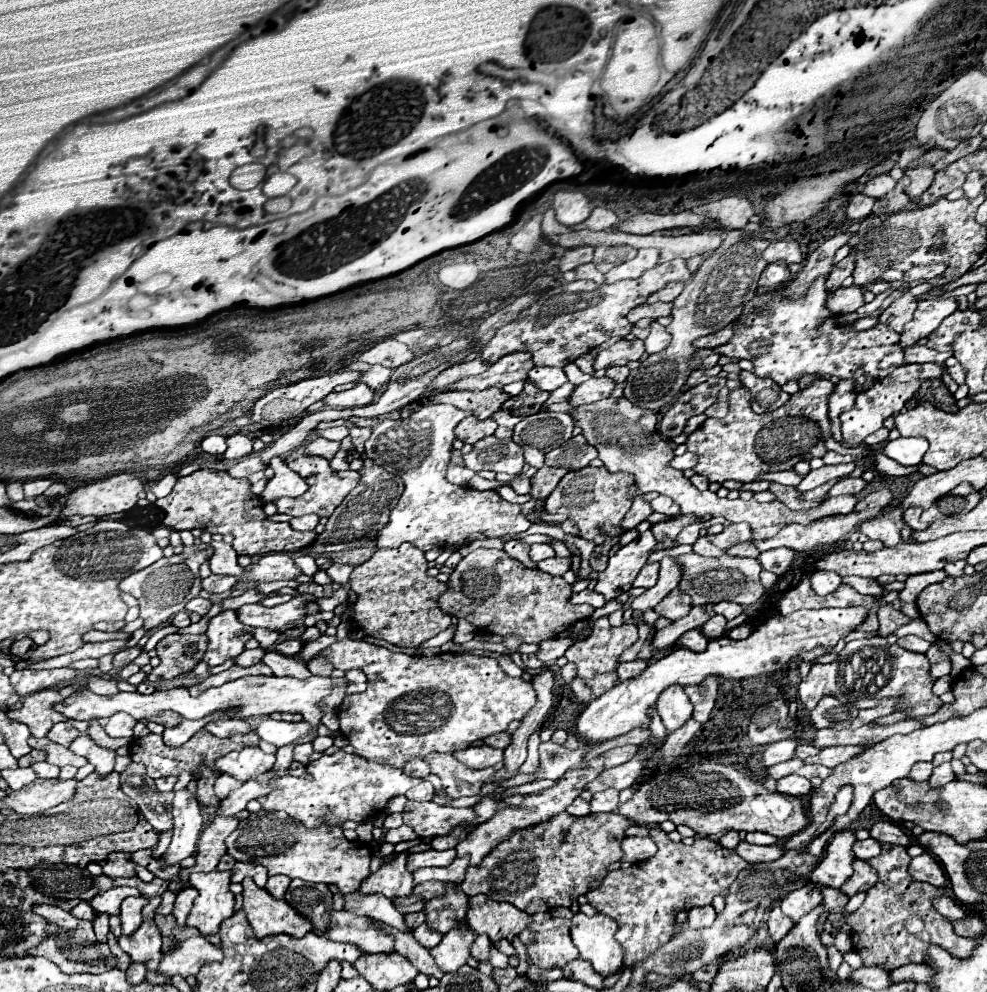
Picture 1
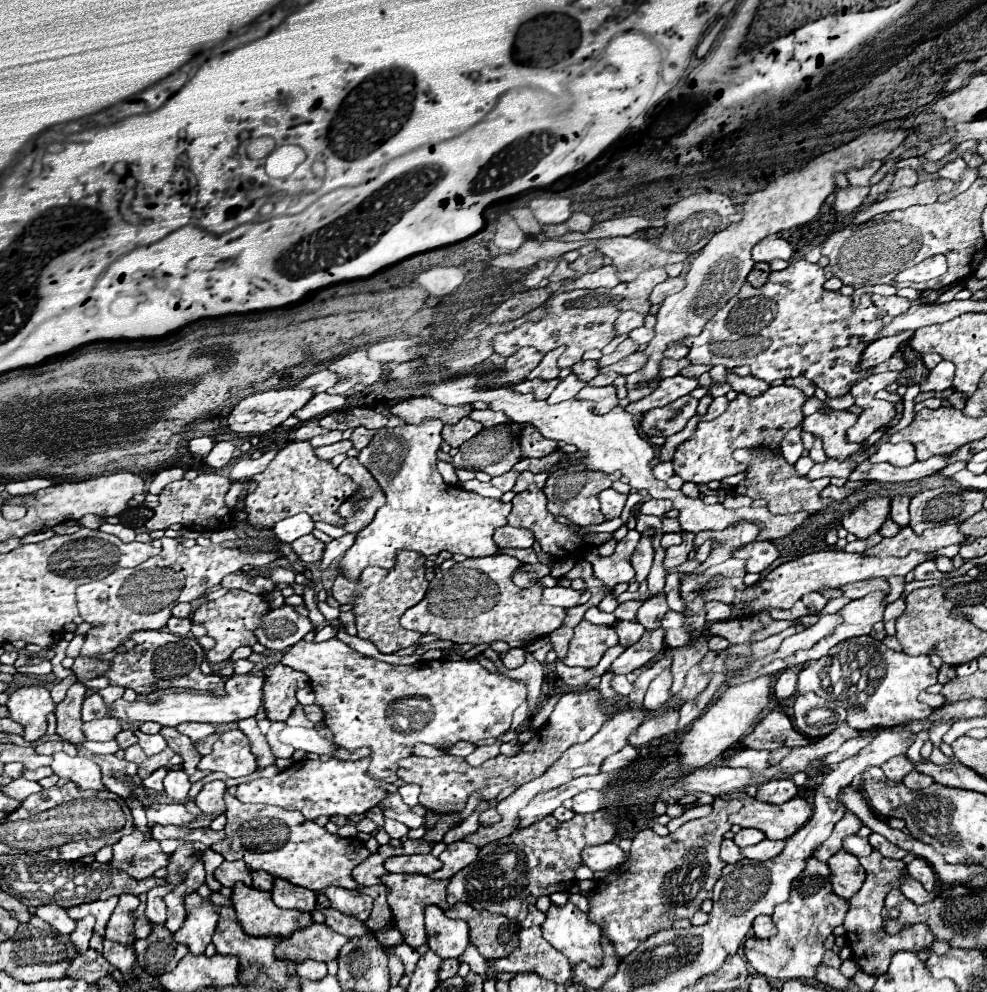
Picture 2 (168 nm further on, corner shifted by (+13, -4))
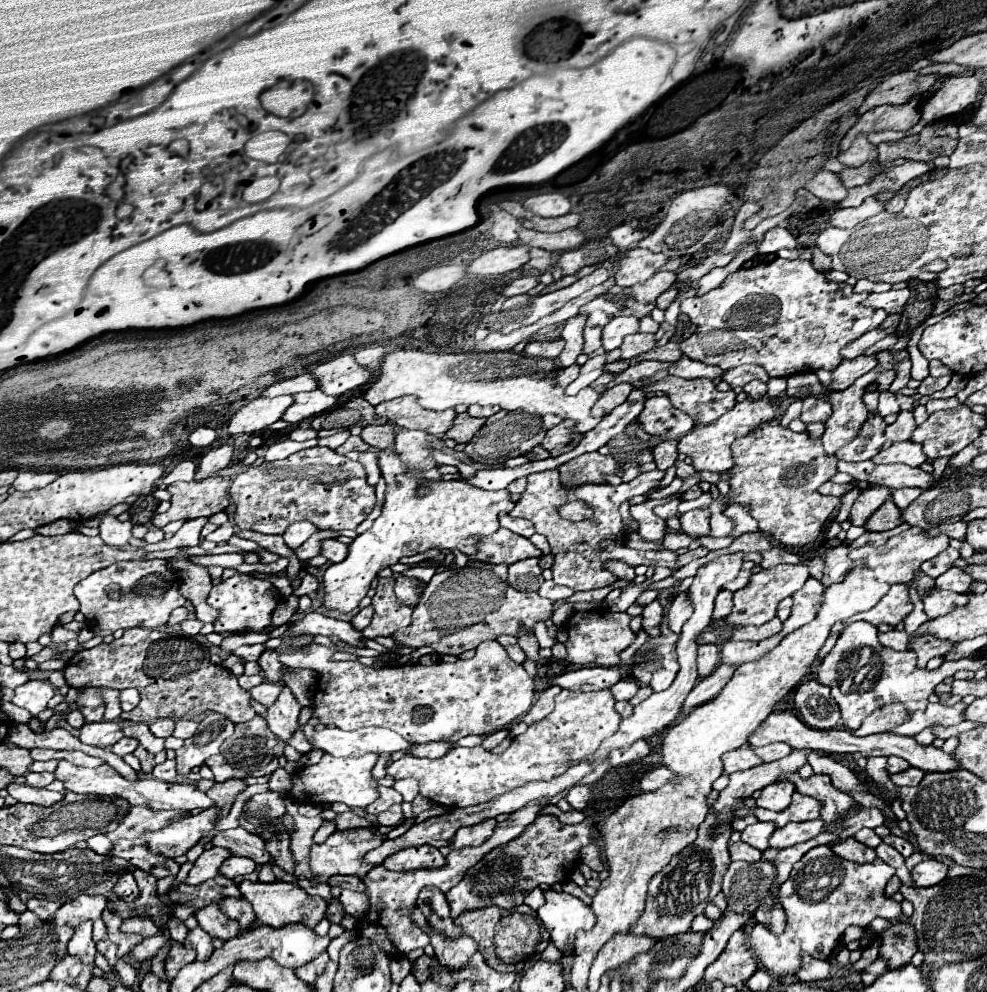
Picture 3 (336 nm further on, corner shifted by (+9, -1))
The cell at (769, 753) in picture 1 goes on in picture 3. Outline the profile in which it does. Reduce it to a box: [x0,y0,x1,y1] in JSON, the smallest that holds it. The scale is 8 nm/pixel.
[724,745,762,773]

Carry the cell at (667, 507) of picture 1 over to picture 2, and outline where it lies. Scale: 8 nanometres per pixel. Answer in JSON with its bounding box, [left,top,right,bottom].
[640,500,672,516]

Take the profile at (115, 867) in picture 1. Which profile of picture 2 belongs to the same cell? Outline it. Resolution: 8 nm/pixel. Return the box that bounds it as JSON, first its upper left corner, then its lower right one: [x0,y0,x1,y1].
[110,830,168,880]

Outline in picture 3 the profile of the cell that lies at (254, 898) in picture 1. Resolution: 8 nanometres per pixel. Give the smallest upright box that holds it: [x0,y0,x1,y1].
[238,881,328,929]

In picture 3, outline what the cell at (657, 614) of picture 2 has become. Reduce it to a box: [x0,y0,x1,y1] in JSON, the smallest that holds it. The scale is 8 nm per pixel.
[642,599,664,635]

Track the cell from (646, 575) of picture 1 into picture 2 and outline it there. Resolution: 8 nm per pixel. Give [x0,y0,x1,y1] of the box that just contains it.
[632,532,654,584]

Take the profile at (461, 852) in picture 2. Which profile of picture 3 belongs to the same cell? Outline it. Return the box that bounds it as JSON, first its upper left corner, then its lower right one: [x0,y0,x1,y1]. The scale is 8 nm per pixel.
[452,819,496,849]

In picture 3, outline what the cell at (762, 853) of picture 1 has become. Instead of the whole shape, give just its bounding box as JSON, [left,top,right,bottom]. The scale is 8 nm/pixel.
[770,817,824,849]

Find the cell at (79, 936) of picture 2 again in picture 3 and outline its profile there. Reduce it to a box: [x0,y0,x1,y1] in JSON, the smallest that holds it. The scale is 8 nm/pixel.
[66,921,96,963]

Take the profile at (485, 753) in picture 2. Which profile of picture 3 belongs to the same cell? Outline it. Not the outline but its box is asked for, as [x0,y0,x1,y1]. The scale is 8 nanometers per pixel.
[482,729,508,749]

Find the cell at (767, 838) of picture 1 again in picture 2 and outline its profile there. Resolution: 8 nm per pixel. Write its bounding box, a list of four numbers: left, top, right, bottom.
[734,828,766,848]

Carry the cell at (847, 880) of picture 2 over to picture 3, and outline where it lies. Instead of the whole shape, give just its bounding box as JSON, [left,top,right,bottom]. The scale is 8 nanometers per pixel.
[832,837,876,863]

